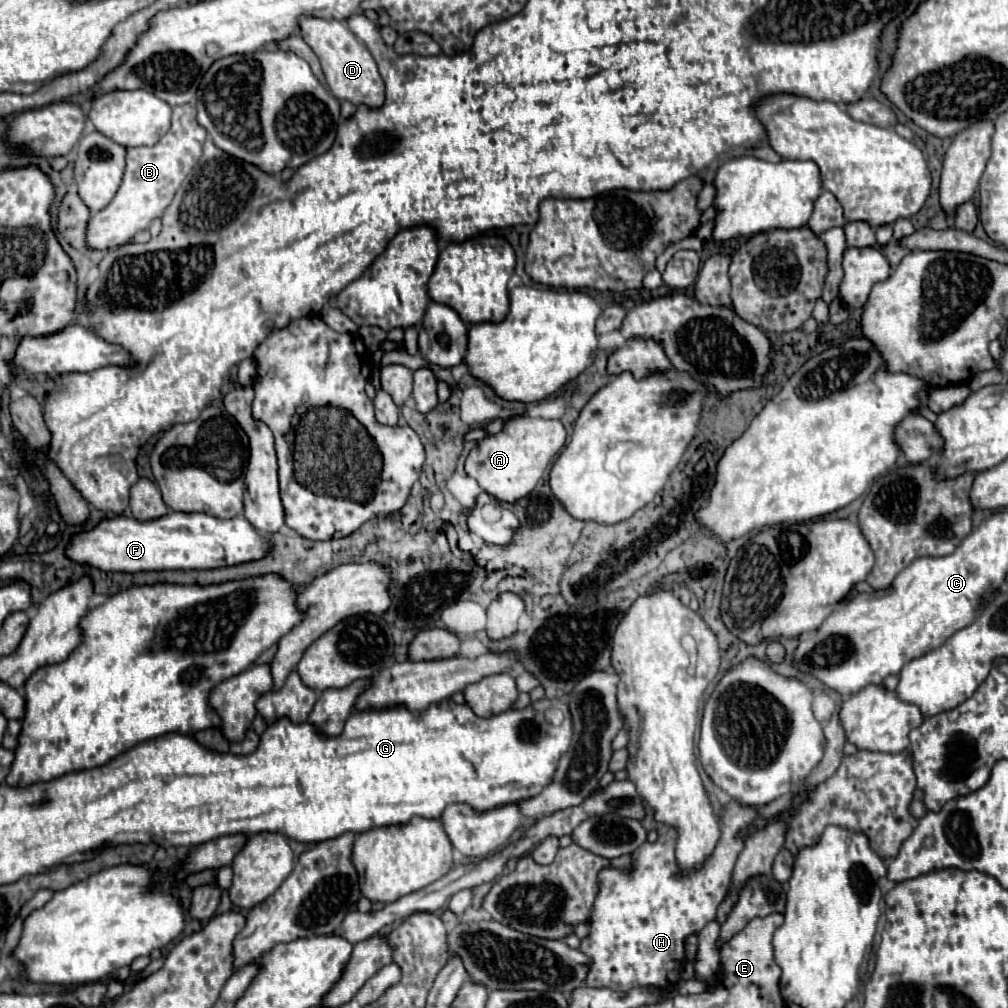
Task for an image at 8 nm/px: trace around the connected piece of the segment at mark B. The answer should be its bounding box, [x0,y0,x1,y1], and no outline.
[86,105,206,249]

